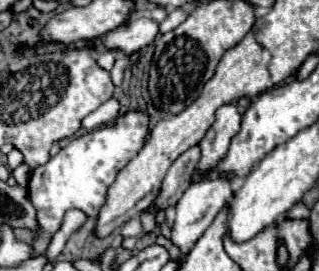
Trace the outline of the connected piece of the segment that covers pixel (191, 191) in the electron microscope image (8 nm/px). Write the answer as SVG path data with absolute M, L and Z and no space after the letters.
M209 176L209 180L201 180L201 184L191 184L181 200L175 206L175 226L171 232L171 242L181 248L183 254L189 252L189 248L201 238L201 234L209 228L217 212L223 208L227 200L231 200L231 180L229 176Z

